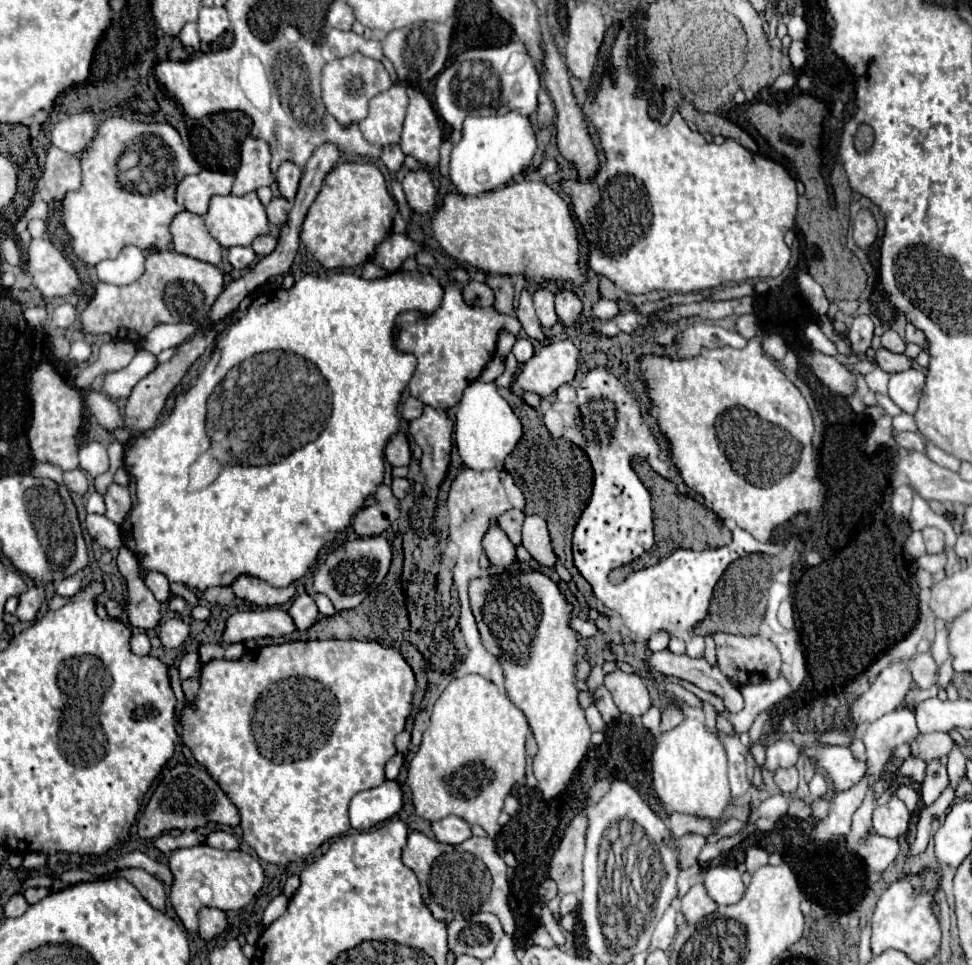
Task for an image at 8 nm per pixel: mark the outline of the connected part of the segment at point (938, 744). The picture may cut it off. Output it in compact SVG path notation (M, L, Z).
M933 732L933 734L919 734L913 744L911 752L913 756L919 756L921 760L933 760L947 756L955 748L955 742L945 732Z

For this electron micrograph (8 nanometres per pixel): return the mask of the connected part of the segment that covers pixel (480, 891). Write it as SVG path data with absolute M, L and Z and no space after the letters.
M409 832L407 846L403 848L403 864L409 866L419 884L425 906L431 914L441 922L451 922L455 914L461 914L465 920L477 912L497 914L505 932L513 936L515 922L507 904L509 882L507 882L507 866L503 858L495 852L495 842L491 838L471 836L463 844L459 844L459 852L451 844L441 844L423 832Z

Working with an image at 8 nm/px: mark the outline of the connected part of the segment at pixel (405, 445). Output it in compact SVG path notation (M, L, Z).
M395 434L387 448L385 448L385 458L389 460L391 466L407 466L409 458L411 458L411 450L409 450L409 442L405 438L405 434Z

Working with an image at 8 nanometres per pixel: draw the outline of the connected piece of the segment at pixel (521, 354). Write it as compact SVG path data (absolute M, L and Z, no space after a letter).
M517 338L515 346L513 346L513 354L517 358L519 364L525 364L527 360L531 360L533 356L533 344L529 338Z

